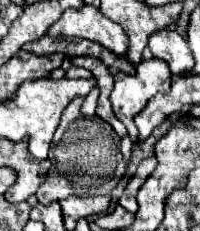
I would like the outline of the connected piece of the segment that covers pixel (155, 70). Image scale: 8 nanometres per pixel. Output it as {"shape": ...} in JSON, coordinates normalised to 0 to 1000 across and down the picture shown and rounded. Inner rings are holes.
{"shape":[[[800,251],[710,260],[680,286],[680,320],[570,320],[570,390],[550,407],[550,442],[570,494],[620,528],[660,615],[680,615],[680,537],[670,502],[740,450],[740,433],[790,398],[840,398],[860,355],[860,320],[840,277]]]}

